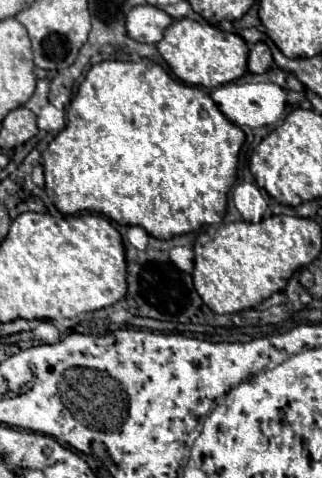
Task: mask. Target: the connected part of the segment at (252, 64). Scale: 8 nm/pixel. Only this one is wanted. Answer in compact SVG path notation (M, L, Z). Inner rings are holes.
M265 43L251 45L251 51L249 51L249 71L251 73L265 73L271 67L273 67L271 49Z

